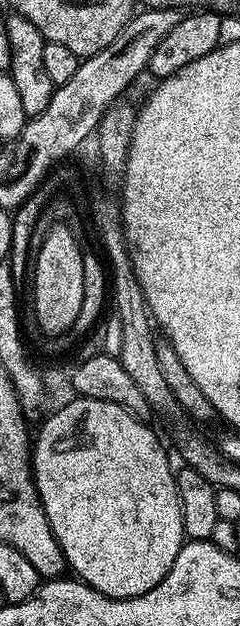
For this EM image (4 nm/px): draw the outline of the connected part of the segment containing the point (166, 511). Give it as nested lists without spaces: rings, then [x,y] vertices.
[[[75,396],[74,401],[62,405],[42,426],[36,429],[36,440],[32,445],[32,468],[34,471],[34,485],[38,488],[38,494],[42,500],[42,506],[46,512],[48,523],[52,527],[52,535],[62,548],[62,555],[66,559],[67,566],[75,569],[77,580],[85,585],[91,585],[96,591],[100,591],[106,597],[128,599],[139,597],[148,591],[152,591],[168,575],[172,563],[176,563],[176,555],[184,544],[182,532],[182,512],[178,502],[178,483],[175,470],[170,470],[170,461],[166,458],[166,449],[158,442],[158,437],[149,428],[145,421],[137,421],[128,410],[116,403],[108,403],[100,399],[88,399]]]

